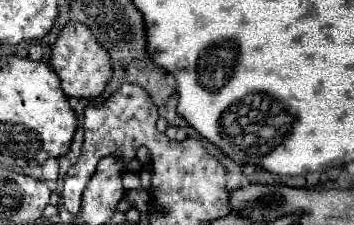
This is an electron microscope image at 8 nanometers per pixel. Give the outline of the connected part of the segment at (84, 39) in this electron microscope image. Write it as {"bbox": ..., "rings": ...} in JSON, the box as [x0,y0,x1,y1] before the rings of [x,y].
{"bbox":[51,23,111,97],"rings":[[[67,23],[51,47],[51,67],[61,79],[61,87],[69,97],[97,97],[111,77],[109,53],[97,43],[93,33],[83,23]]]}

